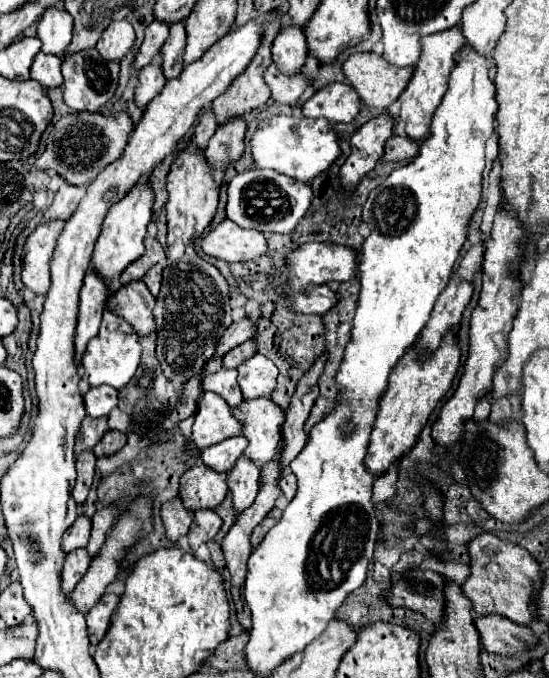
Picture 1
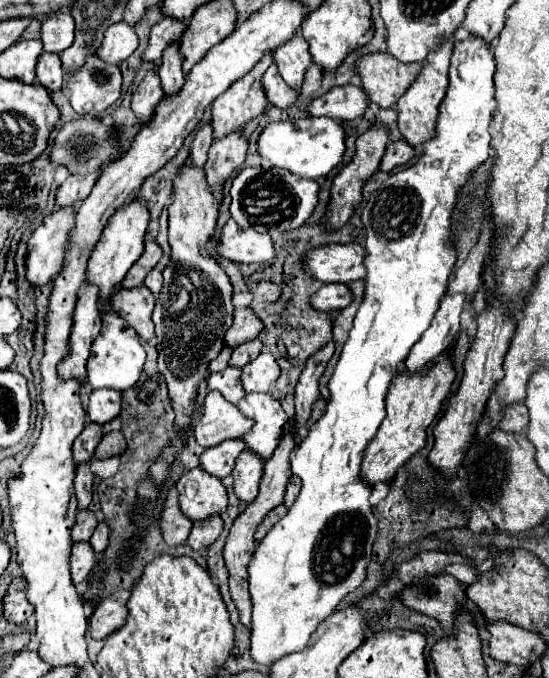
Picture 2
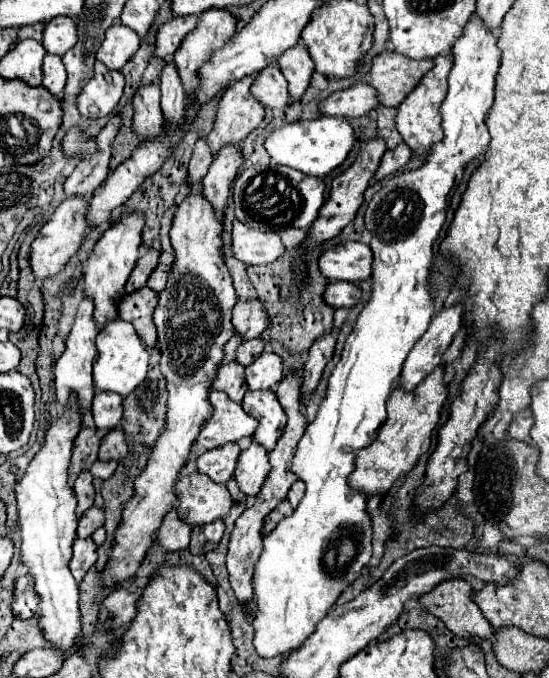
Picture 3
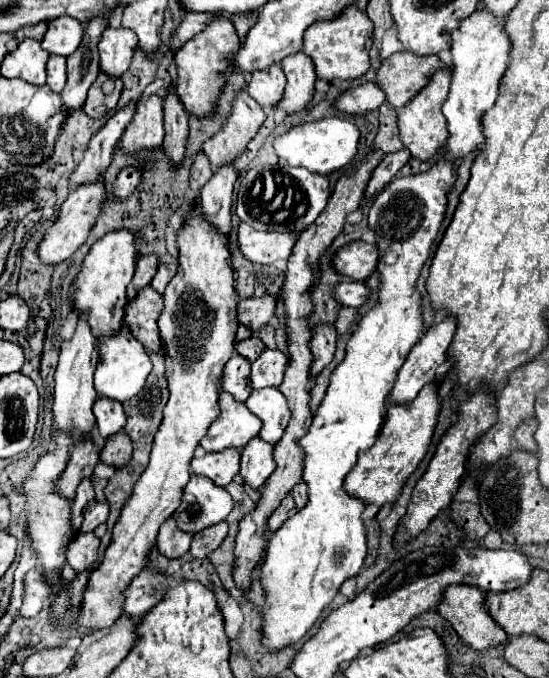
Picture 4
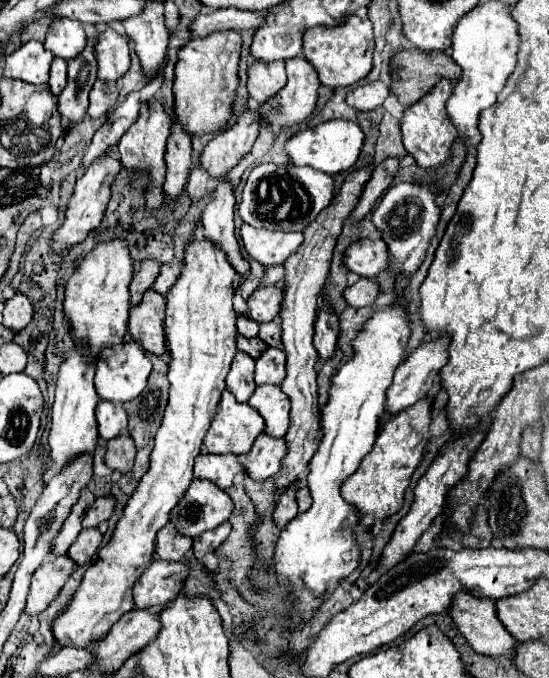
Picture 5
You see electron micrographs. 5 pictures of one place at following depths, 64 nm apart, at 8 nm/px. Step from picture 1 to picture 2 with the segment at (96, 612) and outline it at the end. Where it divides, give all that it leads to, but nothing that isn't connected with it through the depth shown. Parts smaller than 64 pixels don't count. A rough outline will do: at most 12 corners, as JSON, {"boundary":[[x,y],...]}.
{"boundary":[[132,590],[100,602],[90,618],[92,638],[106,640],[128,618]]}

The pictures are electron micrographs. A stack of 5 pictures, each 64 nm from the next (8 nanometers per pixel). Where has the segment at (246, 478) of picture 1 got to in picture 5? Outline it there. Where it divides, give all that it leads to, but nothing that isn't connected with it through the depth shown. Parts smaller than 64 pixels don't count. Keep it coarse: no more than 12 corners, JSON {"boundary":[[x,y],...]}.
{"boundary":[[260,434],[248,454],[246,472],[266,480],[280,472],[284,438]]}

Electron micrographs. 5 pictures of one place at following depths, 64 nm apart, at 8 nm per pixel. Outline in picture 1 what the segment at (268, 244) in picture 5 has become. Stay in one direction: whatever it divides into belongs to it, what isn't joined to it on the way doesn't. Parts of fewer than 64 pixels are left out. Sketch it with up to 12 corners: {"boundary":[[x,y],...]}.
{"boundary":[[226,218],[202,238],[202,250],[226,262],[268,252],[262,232]]}

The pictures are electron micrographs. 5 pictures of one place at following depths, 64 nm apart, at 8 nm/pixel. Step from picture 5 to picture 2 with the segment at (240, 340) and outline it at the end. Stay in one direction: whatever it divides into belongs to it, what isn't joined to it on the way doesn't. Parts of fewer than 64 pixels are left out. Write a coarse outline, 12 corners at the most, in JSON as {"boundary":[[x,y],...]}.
{"boundary":[[262,340],[234,348],[228,364],[242,368],[262,352]]}

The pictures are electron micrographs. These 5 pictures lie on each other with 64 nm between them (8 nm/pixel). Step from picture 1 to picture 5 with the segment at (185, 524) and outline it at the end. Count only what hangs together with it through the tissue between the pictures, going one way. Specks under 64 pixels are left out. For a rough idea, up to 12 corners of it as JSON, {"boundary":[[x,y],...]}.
{"boundary":[[168,522],[156,538],[156,554],[166,562],[182,560],[192,538]]}

